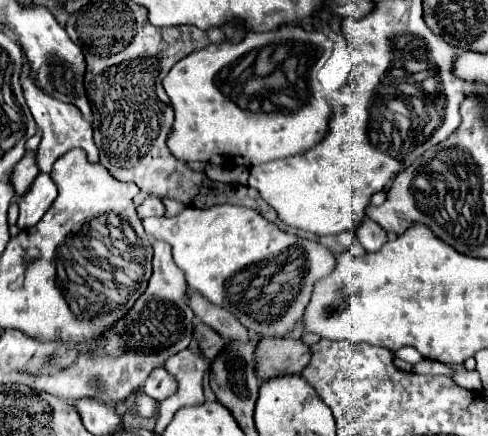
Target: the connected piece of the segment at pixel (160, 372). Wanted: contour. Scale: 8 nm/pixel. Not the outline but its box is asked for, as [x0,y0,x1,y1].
[144,368,178,402]

